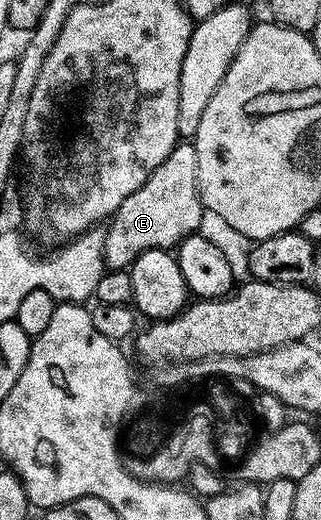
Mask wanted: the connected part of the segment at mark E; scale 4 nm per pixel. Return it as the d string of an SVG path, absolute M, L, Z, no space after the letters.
M180 142L149 174L149 178L141 186L141 190L133 190L125 202L110 217L106 225L104 265L108 269L130 269L134 260L145 250L162 248L174 249L187 236L196 235L200 231L199 223L205 217L205 209L197 190L197 150L194 143Z

